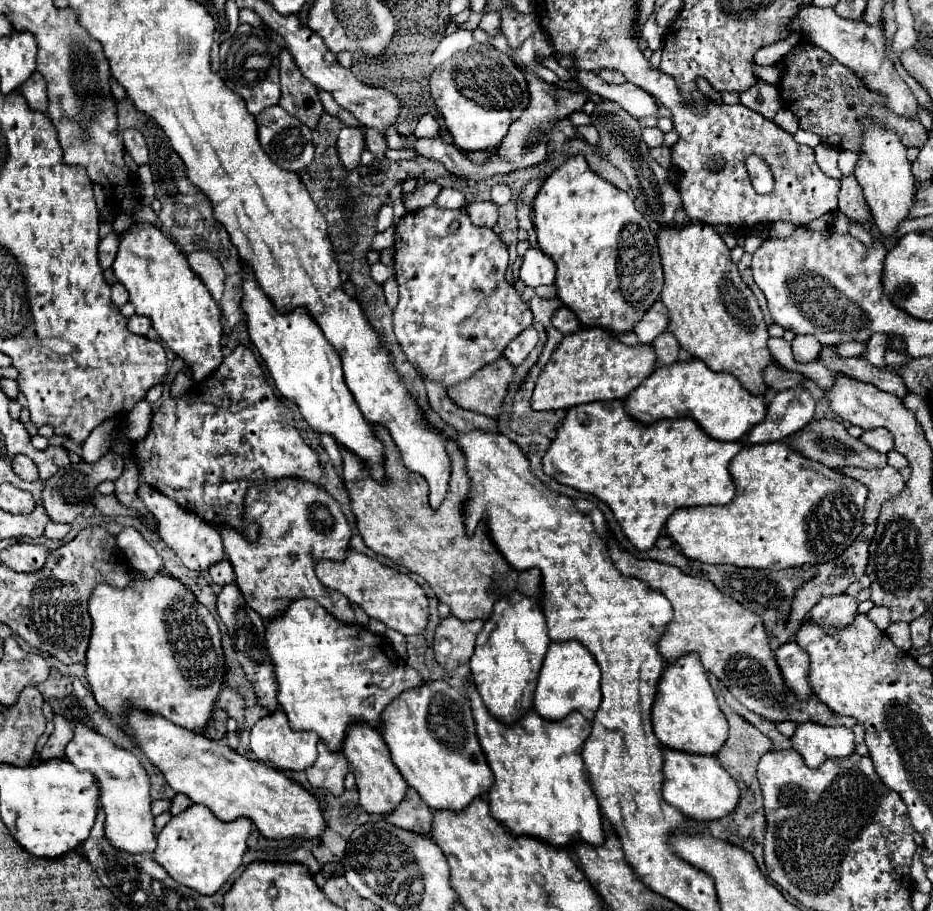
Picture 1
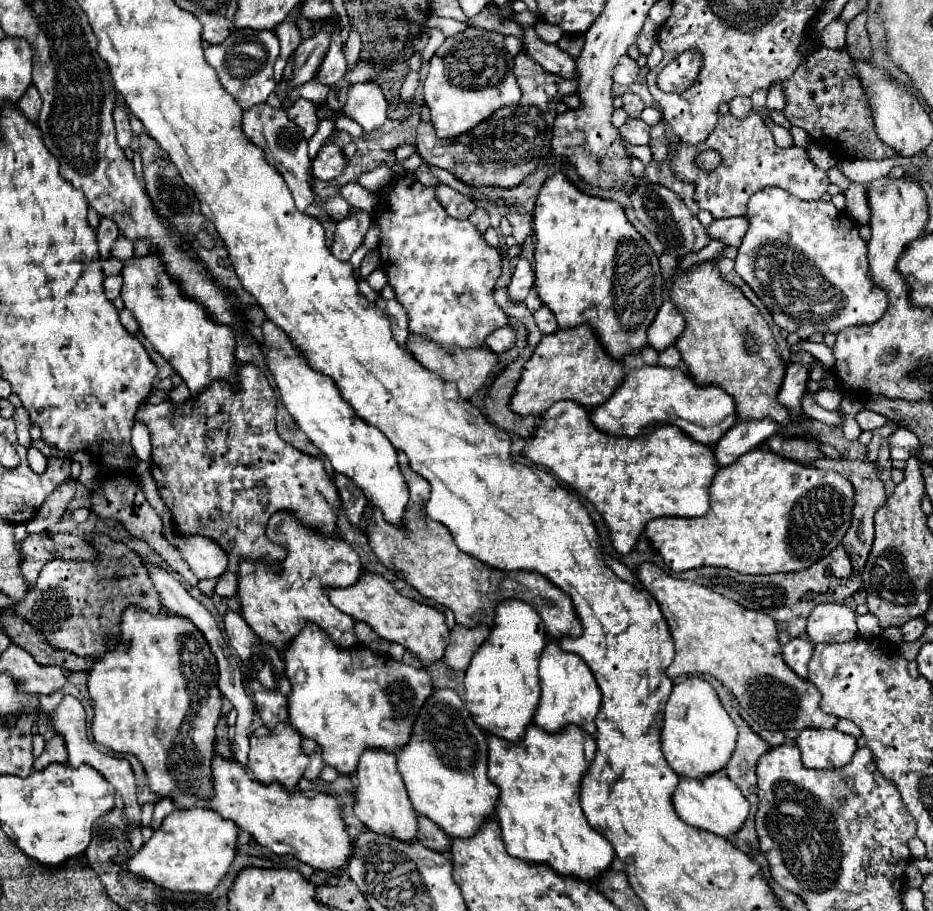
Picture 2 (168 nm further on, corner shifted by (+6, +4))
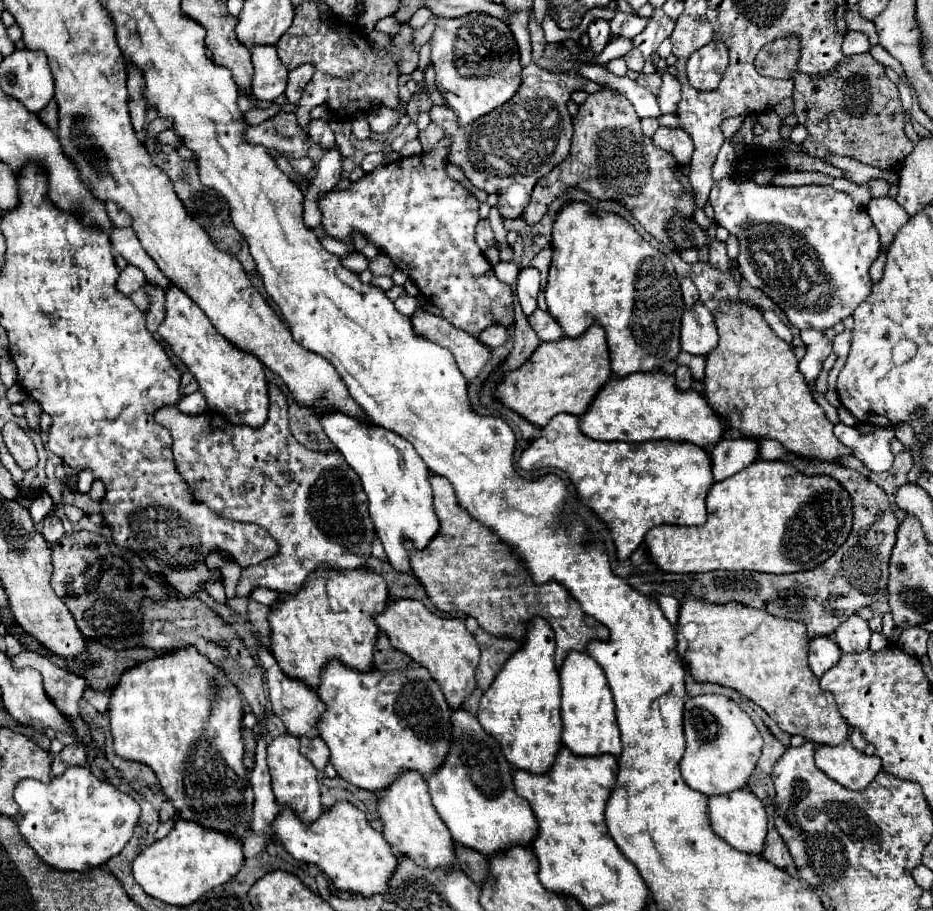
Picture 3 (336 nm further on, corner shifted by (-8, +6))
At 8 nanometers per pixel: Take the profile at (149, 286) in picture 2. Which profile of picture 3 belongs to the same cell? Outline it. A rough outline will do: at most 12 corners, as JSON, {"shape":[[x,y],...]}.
{"shape":[[178,286],[158,334],[232,424],[268,416],[264,364]]}

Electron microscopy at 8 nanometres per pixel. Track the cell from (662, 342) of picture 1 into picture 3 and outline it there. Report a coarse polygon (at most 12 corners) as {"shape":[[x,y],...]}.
{"shape":[[678,366],[674,376],[680,390],[690,390],[690,368]]}

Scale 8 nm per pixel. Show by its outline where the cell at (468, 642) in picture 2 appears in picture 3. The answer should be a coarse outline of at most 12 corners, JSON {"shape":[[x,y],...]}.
{"shape":[[474,632],[480,646],[476,682],[482,692],[492,684],[520,642]]}

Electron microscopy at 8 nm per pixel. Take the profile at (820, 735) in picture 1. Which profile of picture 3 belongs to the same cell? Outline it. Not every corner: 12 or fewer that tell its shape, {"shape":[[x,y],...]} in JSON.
{"shape":[[818,746],[816,766],[850,790],[866,788],[882,762],[852,746]]}

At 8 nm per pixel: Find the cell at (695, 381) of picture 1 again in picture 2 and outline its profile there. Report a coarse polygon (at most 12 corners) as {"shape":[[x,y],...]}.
{"shape":[[642,366],[590,410],[610,436],[676,426],[714,446],[732,398],[680,368]]}

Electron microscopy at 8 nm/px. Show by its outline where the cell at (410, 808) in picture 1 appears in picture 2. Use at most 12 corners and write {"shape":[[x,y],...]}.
{"shape":[[418,816],[418,842],[448,852],[450,838],[428,818]]}

